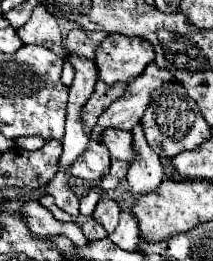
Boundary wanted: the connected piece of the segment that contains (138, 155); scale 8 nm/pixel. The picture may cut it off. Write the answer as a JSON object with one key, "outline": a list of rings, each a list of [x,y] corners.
{"outline":[[[136,123],[132,129],[132,145],[134,145],[134,161],[128,169],[128,185],[132,193],[150,193],[158,189],[164,179],[164,171],[160,165],[160,157],[146,145],[146,137],[142,133],[142,125]]]}

